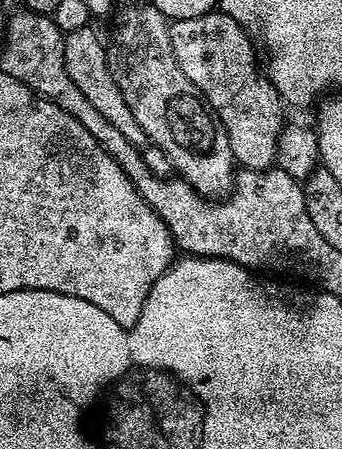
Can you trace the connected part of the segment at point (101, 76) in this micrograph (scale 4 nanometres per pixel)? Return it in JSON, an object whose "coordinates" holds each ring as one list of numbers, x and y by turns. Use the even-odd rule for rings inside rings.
{"coordinates":[[87,25,75,31,65,32,62,40,64,69,72,79,72,85,76,85,76,89,84,95,88,105,92,105,92,109,100,113,100,117,104,117,113,127,120,129,120,133,124,133,124,137,133,147,145,148,148,143,146,134,140,129,140,125,136,125,136,119,132,117,132,109,128,109,120,89,114,84,110,67,106,64,106,48,103,40,100,41,94,36,92,28,93,26]]}

